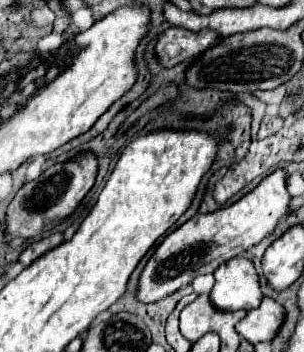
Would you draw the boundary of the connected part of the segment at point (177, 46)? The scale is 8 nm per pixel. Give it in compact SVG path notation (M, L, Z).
M168 27L158 39L156 51L164 67L174 67L186 59L198 57L206 49L214 47L218 41L220 35L212 29L202 29L200 33L194 33L182 27Z

